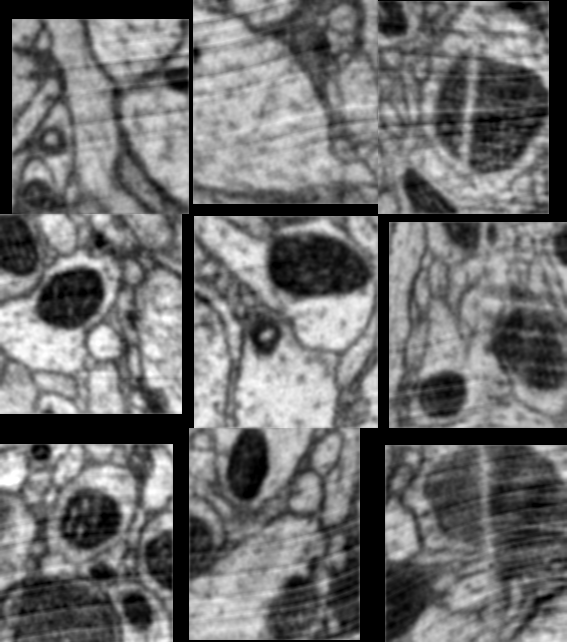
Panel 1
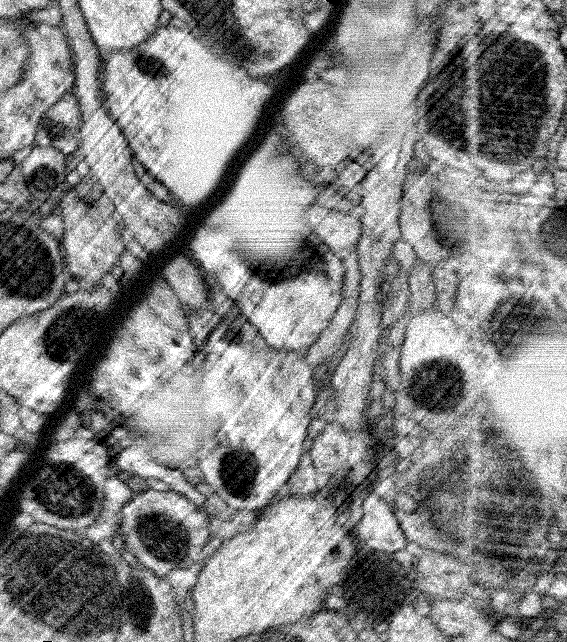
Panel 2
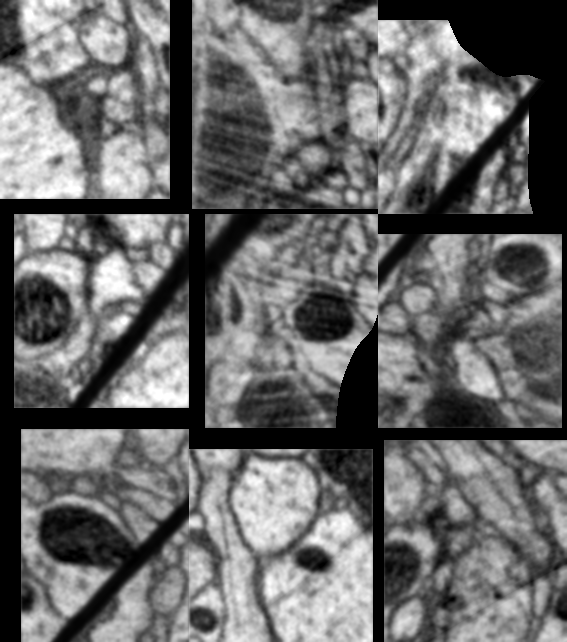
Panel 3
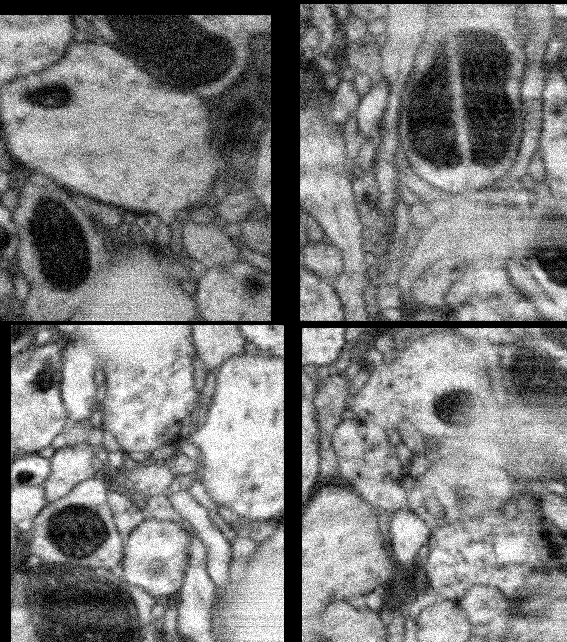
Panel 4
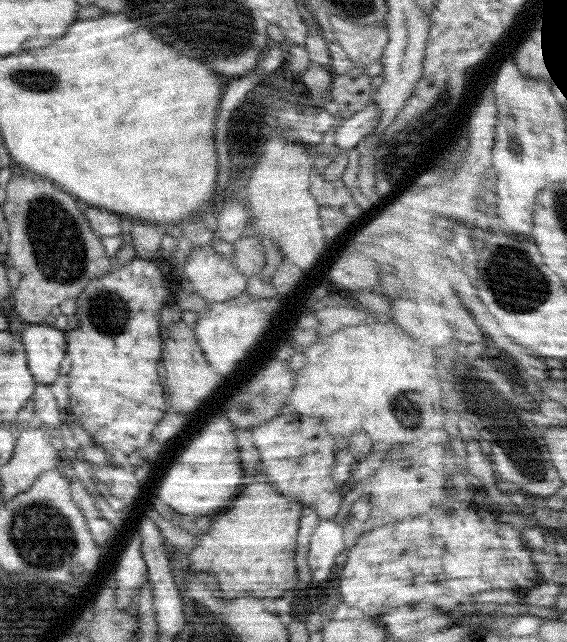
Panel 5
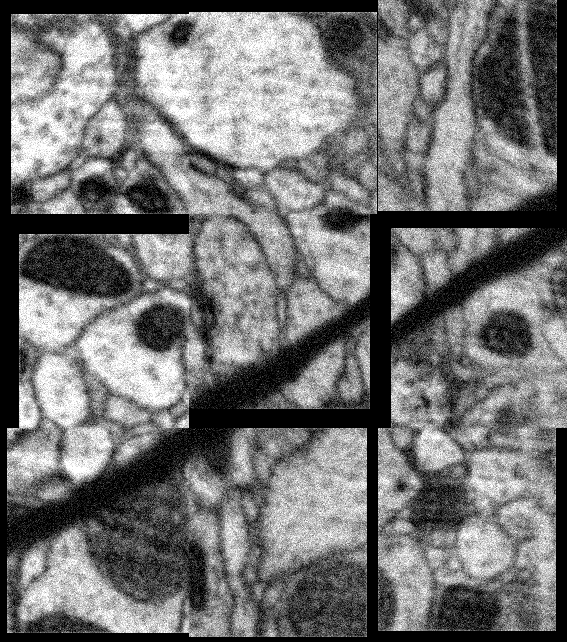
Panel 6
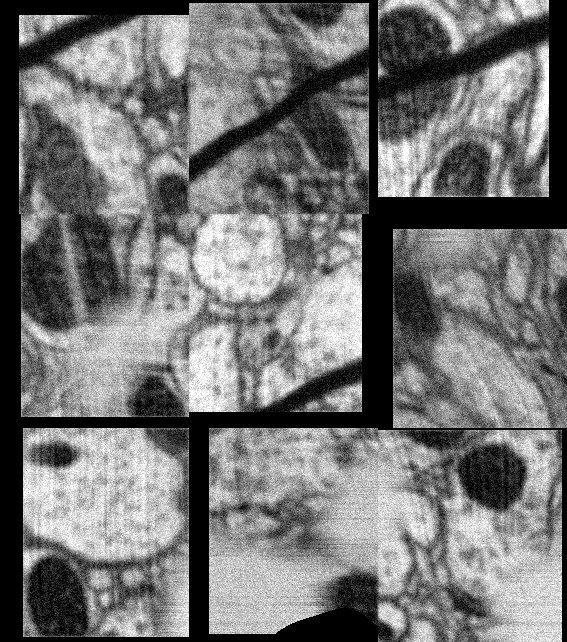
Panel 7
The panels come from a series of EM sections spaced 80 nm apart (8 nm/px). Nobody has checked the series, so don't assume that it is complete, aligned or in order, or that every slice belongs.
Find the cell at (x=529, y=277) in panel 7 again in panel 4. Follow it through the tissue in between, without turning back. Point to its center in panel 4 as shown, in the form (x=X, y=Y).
(x=370, y=113)

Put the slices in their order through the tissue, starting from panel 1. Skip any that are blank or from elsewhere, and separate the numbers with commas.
1, 3, 2, 6, 4, 5, 7

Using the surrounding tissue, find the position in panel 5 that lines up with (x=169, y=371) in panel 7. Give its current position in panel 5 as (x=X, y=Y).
(x=529, y=243)

